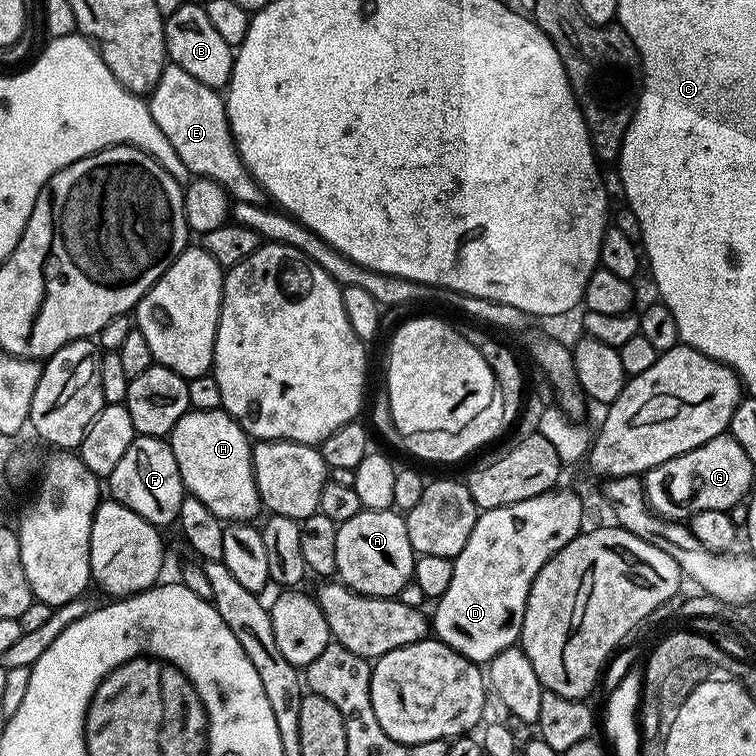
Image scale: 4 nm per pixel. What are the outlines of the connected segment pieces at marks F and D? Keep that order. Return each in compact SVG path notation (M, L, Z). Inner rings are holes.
M137 436L134 442L130 442L130 450L122 454L114 474L107 476L106 488L112 491L109 492L111 499L157 526L176 524L176 515L186 495L171 443L158 436Z
M564 486L534 498L526 498L526 502L514 502L510 506L481 511L477 515L474 530L470 530L470 538L466 538L466 546L462 546L460 553L452 560L450 586L446 586L442 595L435 597L436 609L430 612L430 628L435 639L481 666L502 654L502 650L513 647L520 639L526 598L538 570L542 570L546 561L562 550L562 546L580 535L585 527L583 524L584 504L574 493L567 492Z

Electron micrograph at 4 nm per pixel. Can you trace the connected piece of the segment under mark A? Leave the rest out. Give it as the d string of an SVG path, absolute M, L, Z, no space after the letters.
M361 510L350 518L350 522L338 525L338 547L334 550L336 559L336 576L339 583L352 588L359 596L391 596L399 597L402 586L406 586L412 578L417 552L410 546L410 534L406 530L406 519L396 510Z

